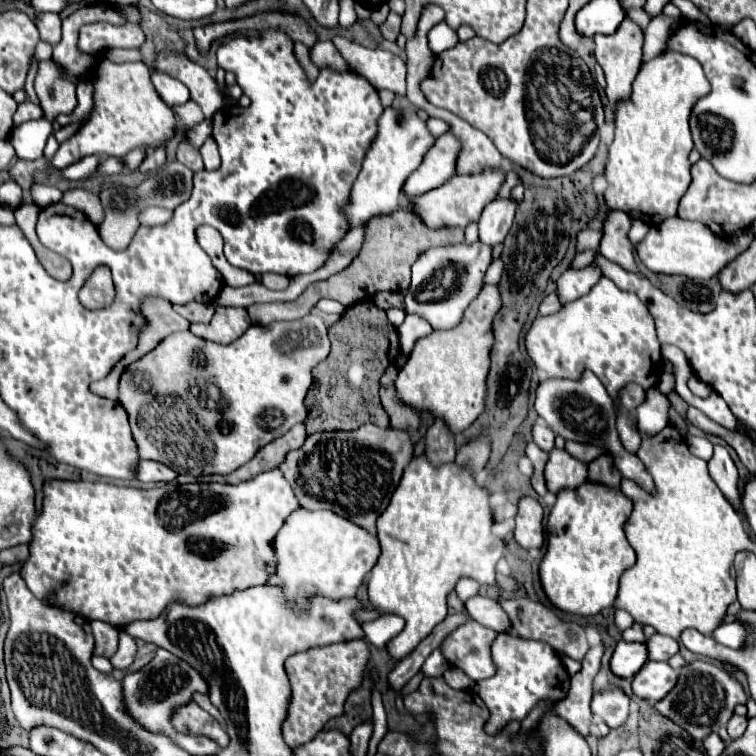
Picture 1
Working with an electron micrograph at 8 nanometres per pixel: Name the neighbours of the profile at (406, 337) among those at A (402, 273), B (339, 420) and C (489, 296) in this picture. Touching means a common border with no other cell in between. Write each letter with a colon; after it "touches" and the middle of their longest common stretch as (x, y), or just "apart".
A: apart
B: touches (398, 339)
C: touches (416, 341)

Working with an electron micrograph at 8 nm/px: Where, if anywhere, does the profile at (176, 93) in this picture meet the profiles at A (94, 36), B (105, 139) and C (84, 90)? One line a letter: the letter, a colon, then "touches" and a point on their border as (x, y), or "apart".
A: apart
B: touches (158, 93)
C: apart

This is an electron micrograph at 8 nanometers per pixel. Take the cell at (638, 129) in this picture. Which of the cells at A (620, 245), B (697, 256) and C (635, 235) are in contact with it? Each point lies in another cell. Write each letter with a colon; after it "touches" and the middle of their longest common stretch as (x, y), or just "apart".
A: touches (623, 211)
B: touches (663, 221)
C: touches (642, 221)

